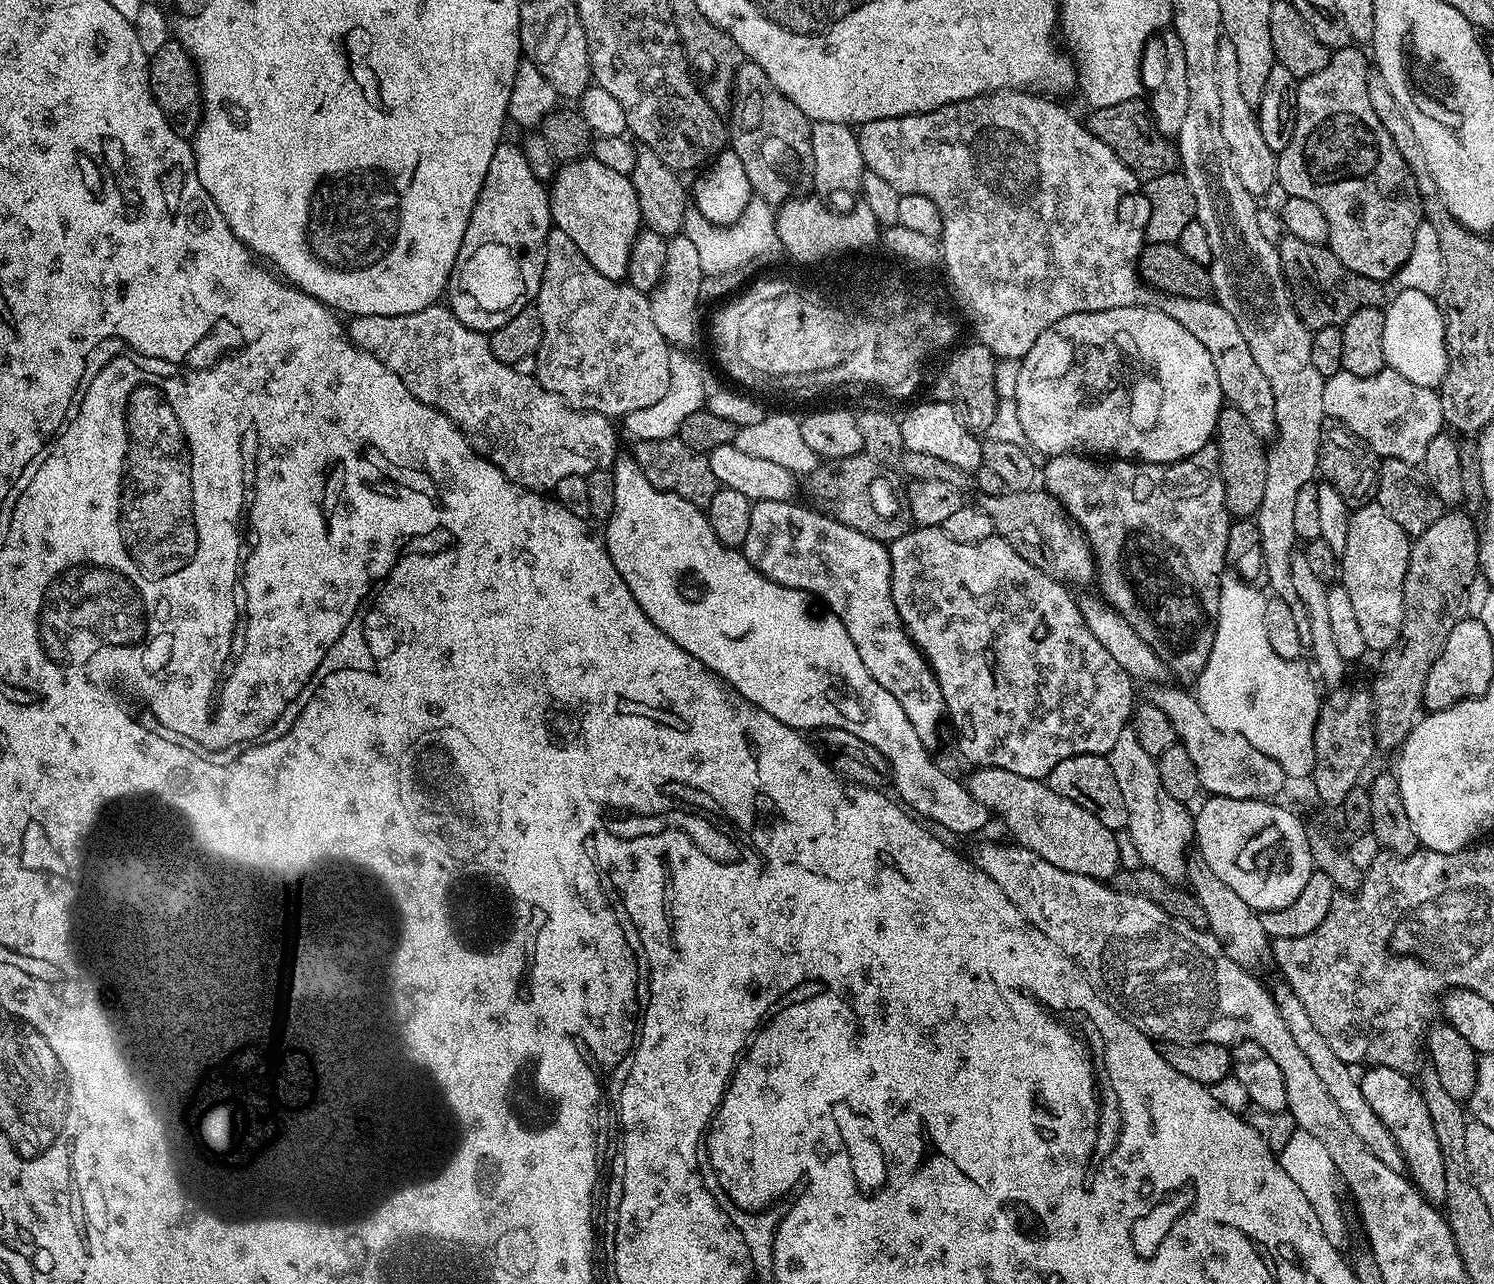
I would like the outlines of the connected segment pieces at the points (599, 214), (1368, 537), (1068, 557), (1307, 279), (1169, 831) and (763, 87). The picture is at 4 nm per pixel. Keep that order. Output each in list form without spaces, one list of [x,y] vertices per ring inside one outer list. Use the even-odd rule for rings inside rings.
[[[581,158],[561,163],[556,169],[556,175],[550,181],[548,188],[548,201],[552,211],[552,223],[560,228],[582,250],[586,262],[611,280],[623,281],[628,274],[630,262],[630,250],[636,240],[636,235],[642,230],[640,219],[640,207],[638,206],[638,194],[634,194],[631,176],[618,174],[618,170],[609,170],[602,166],[602,162],[591,158]]]
[[[1375,502],[1361,504],[1349,515],[1346,550],[1339,553],[1339,583],[1350,594],[1368,652],[1383,654],[1398,642],[1404,621],[1404,579],[1412,545],[1407,532]]]
[[[1035,488],[1028,492],[979,495],[976,504],[990,515],[995,535],[1008,540],[1022,558],[1061,582],[1064,582],[1064,572],[1068,572],[1068,564],[1072,564],[1072,560],[1088,560],[1092,555],[1084,532],[1075,527],[1065,509],[1046,490]]]
[[[1285,234],[1280,237],[1278,251],[1284,280],[1292,294],[1292,304],[1300,315],[1300,321],[1312,332],[1326,326],[1343,326],[1350,314],[1363,308],[1385,307],[1385,285],[1374,278],[1354,274],[1354,270],[1346,270],[1331,248],[1314,242],[1302,242],[1302,238]]]
[[[1130,726],[1124,728],[1122,734],[1118,734],[1118,742],[1114,742],[1114,746],[1106,755],[1114,770],[1114,778],[1118,781],[1118,787],[1122,790],[1122,798],[1126,798],[1126,810],[1128,811],[1126,834],[1138,848],[1143,867],[1153,868],[1167,880],[1183,881],[1188,875],[1188,857],[1194,844],[1193,813],[1187,812],[1184,809],[1187,807],[1181,801],[1170,798],[1170,794],[1166,794],[1166,786],[1162,786],[1162,778],[1158,778],[1156,757],[1146,754],[1146,750],[1142,750],[1142,745],[1138,743],[1138,734],[1134,734],[1134,730]]]
[[[751,62],[740,65],[732,83],[730,148],[742,158],[746,178],[750,178],[750,186],[759,199],[779,206],[813,191],[812,125],[813,121],[802,114],[790,98],[782,95],[770,78],[766,78],[762,66]]]

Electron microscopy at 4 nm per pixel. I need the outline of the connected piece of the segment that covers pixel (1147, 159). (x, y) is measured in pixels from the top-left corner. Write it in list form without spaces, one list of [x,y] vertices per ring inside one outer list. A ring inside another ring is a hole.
[[[1136,97],[1115,106],[1095,108],[1086,118],[1089,131],[1108,146],[1141,183],[1173,171],[1178,164],[1175,145],[1154,125],[1143,99]]]

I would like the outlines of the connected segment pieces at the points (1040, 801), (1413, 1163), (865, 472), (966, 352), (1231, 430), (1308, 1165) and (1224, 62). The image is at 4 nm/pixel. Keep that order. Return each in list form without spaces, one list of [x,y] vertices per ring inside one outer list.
[[[973,767],[966,776],[966,787],[968,793],[978,802],[982,802],[982,806],[986,806],[993,817],[1000,816],[1001,822],[1012,831],[1011,839],[1015,843],[1038,854],[1038,858],[1046,858],[1050,866],[1101,882],[1111,881],[1112,877],[1121,871],[1117,833],[1102,826],[1102,822],[1098,822],[1098,818],[1094,818],[1090,810],[1082,810],[1078,802],[1070,802],[1070,798],[1054,794],[1054,790],[1050,790],[1050,786],[1044,780],[1022,778],[1022,774],[1010,774],[1010,770],[1001,768]]]
[[[1372,1066],[1365,1076],[1359,1077],[1360,1089],[1366,1102],[1374,1109],[1374,1114],[1382,1118],[1386,1130],[1394,1134],[1398,1150],[1404,1155],[1404,1166],[1416,1189],[1433,1206],[1443,1205],[1446,1198],[1446,1166],[1442,1166],[1442,1150],[1438,1150],[1438,1134],[1434,1134],[1434,1125],[1430,1123],[1430,1114],[1422,1094],[1414,1083],[1413,1077],[1406,1072],[1390,1070],[1390,1066]]]
[[[861,454],[841,460],[821,462],[813,472],[807,473],[808,496],[813,505],[826,516],[850,526],[875,540],[891,542],[910,530],[906,504],[902,492],[884,473],[885,465],[873,456]]]
[[[971,342],[960,348],[944,364],[944,369],[936,376],[932,384],[931,399],[948,404],[958,414],[958,418],[966,426],[966,430],[977,434],[987,433],[994,422],[994,414],[1000,405],[1000,395],[994,382],[997,357],[985,344]]]
[[[1224,406],[1221,407],[1220,417],[1216,423],[1214,443],[1220,455],[1220,473],[1222,474],[1224,497],[1226,498],[1226,506],[1229,513],[1236,518],[1255,517],[1256,512],[1262,506],[1262,497],[1266,495],[1268,454],[1265,441],[1258,434],[1254,434],[1254,430],[1251,428],[1250,422],[1246,422],[1246,417],[1242,414],[1242,410],[1231,406]]]
[[[1298,1130],[1290,1138],[1290,1142],[1282,1146],[1278,1159],[1282,1170],[1290,1174],[1294,1186],[1302,1190],[1306,1202],[1314,1206],[1314,1214],[1318,1214],[1318,1222],[1322,1222],[1322,1234],[1326,1234],[1326,1242],[1330,1242],[1330,1246],[1343,1249],[1348,1240],[1348,1228],[1344,1225],[1344,1212],[1340,1209],[1340,1196],[1336,1193],[1338,1173],[1330,1153],[1324,1149],[1322,1142],[1318,1142],[1318,1138]]]
[[[1221,38],[1218,42],[1218,54],[1214,74],[1218,77],[1218,94],[1222,97],[1222,118],[1220,129],[1222,138],[1232,156],[1232,169],[1238,174],[1238,182],[1257,198],[1262,198],[1278,183],[1276,178],[1277,153],[1266,146],[1262,138],[1260,123],[1256,120],[1256,108],[1246,98],[1242,98],[1242,89],[1238,82],[1238,53],[1234,51],[1234,42]]]

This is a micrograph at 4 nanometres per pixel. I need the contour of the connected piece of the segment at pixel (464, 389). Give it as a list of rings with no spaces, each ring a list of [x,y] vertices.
[[[437,302],[414,314],[370,314],[352,316],[349,321],[346,331],[353,344],[394,370],[394,374],[402,378],[406,390],[410,390],[414,398],[450,417],[468,439],[472,449],[498,466],[498,470],[502,470],[502,474],[506,474],[506,478],[515,484],[544,494],[555,489],[562,478],[585,477],[589,472],[608,470],[615,465],[618,459],[616,428],[609,417],[571,408],[565,400],[545,390],[535,375],[527,376],[511,364],[498,362],[488,345],[488,336],[466,326],[443,303]]]

